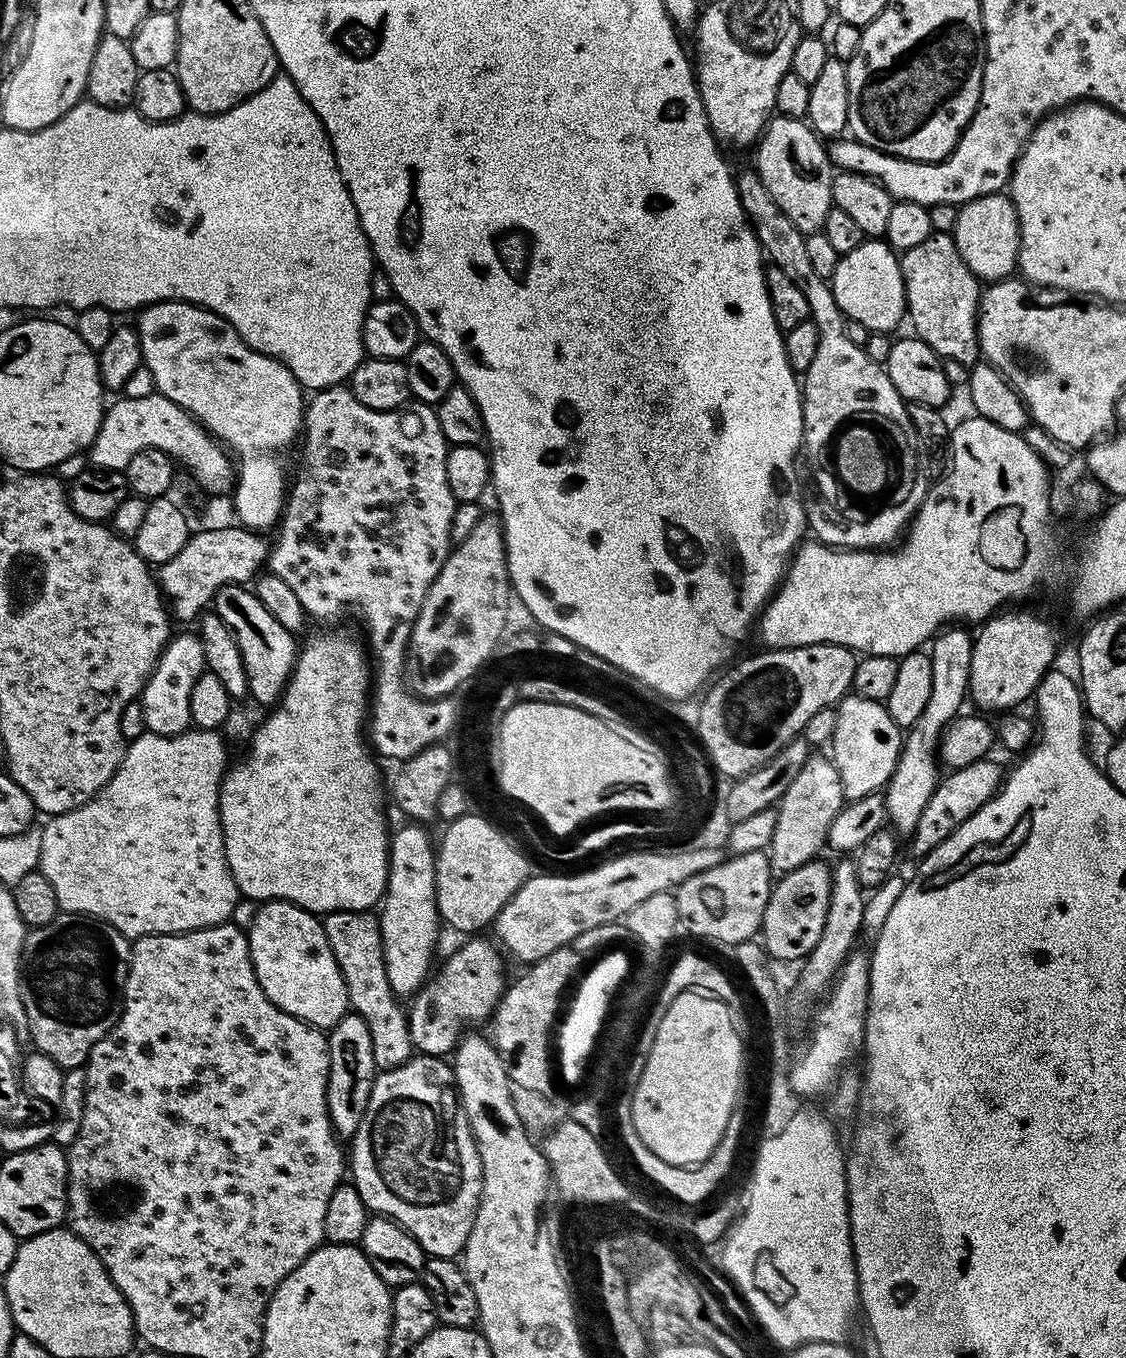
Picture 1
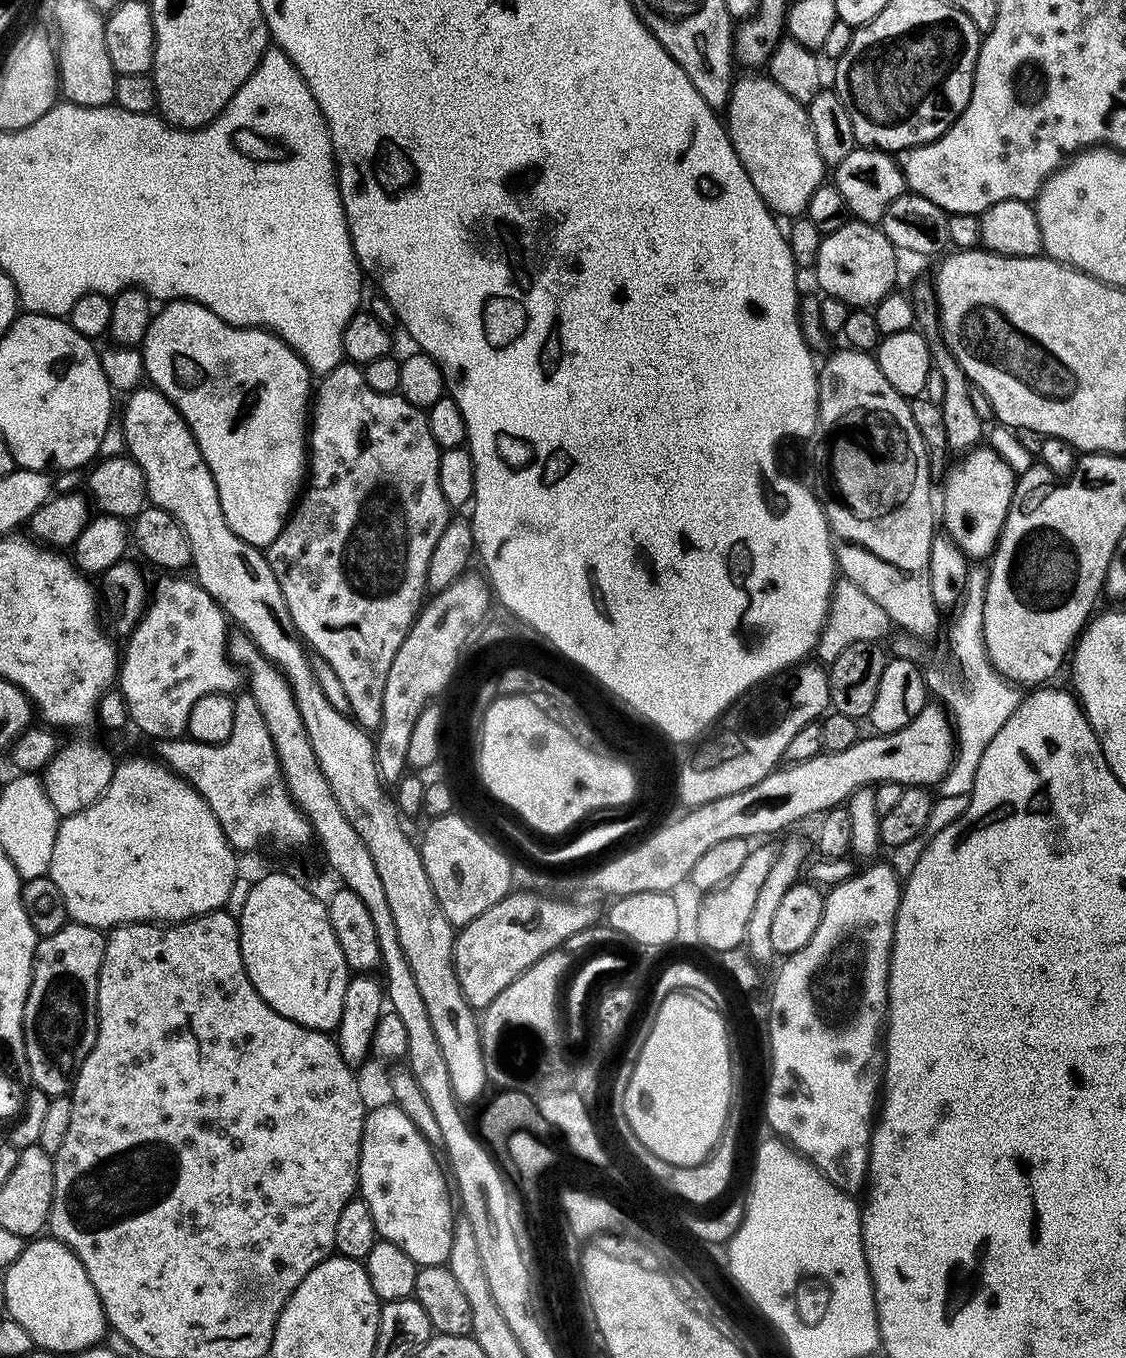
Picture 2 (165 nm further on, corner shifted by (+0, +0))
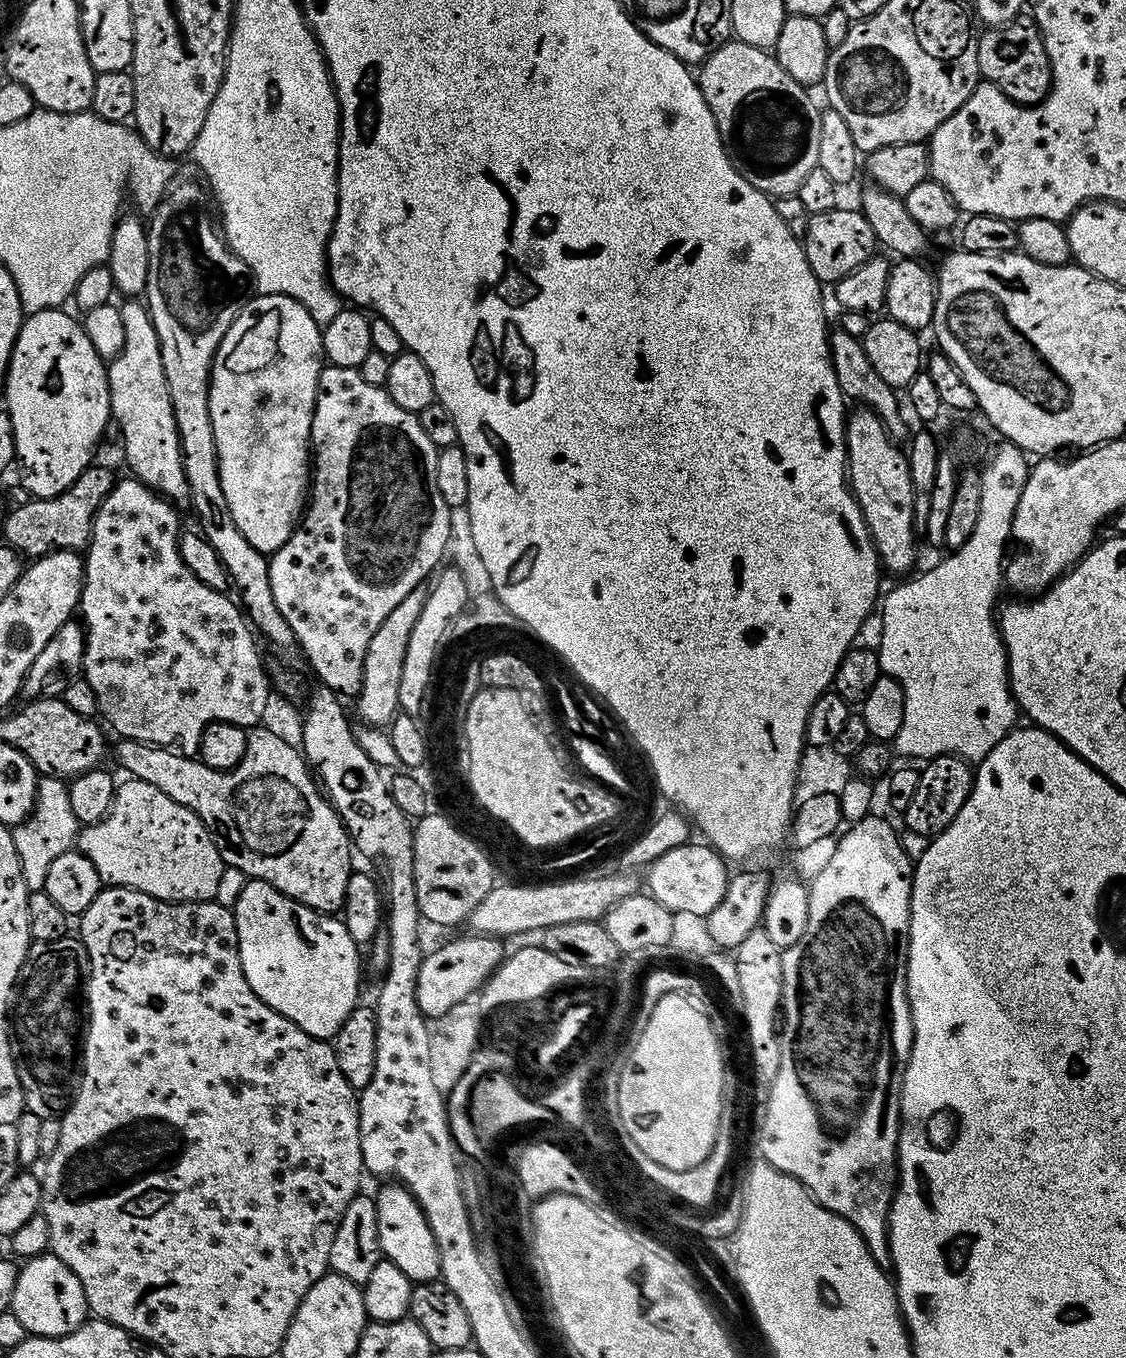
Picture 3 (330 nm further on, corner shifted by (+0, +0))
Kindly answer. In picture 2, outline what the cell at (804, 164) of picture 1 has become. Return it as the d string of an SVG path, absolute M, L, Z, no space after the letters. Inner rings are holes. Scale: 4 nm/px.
M760 74L760 76L744 76L735 81L732 86L732 96L726 102L728 108L728 120L726 116L726 127L728 130L728 137L732 140L734 150L740 159L740 165L746 170L746 174L750 178L750 182L754 186L754 190L758 190L758 194L764 199L765 204L772 209L777 217L783 218L800 218L808 211L808 203L810 198L814 198L814 190L818 190L820 185L825 183L826 165L822 160L822 156L818 152L818 142L815 141L814 130L811 126L811 120L808 117L808 109L803 104L799 104L794 98L790 98L790 94L786 94L786 90L782 90L782 86L778 86L774 81L769 80L767 75Z

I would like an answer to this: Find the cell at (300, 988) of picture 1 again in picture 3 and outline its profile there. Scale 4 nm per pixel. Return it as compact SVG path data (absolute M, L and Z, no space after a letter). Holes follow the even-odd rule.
M249 879L238 894L234 911L242 970L246 974L246 982L250 982L250 990L254 990L266 1006L294 1022L294 1026L306 1034L331 1041L338 1034L342 1022L346 1022L346 1018L350 1018L352 1011L358 1007L356 995L360 992L362 952L354 938L350 938L350 930L346 930L343 919L308 908L264 880L253 879Z

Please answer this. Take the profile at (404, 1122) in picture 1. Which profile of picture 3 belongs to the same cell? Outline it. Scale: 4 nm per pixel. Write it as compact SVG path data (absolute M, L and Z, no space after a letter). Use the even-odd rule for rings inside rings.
M385 1184L388 1185L374 1196L378 1210L378 1242L383 1259L394 1262L394 1266L398 1266L398 1270L413 1282L437 1279L440 1276L440 1251L424 1211L403 1184Z

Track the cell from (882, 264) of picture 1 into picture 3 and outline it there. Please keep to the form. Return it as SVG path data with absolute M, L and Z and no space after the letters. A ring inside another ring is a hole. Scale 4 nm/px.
M837 206L809 215L808 229L802 243L810 270L821 285L835 285L837 280L846 278L846 274L858 270L867 260L873 259L875 252L872 251L877 251L876 235L874 230L870 230L870 222L866 222L863 212L852 208Z

